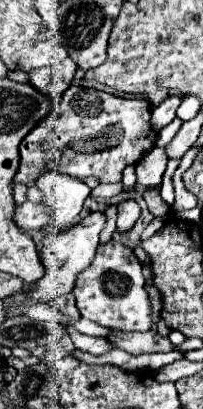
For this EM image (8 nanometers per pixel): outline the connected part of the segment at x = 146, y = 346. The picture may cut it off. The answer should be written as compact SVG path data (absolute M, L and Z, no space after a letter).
M113 332L107 336L117 348L129 354L147 354L147 352L171 352L177 346L159 334L153 332Z

